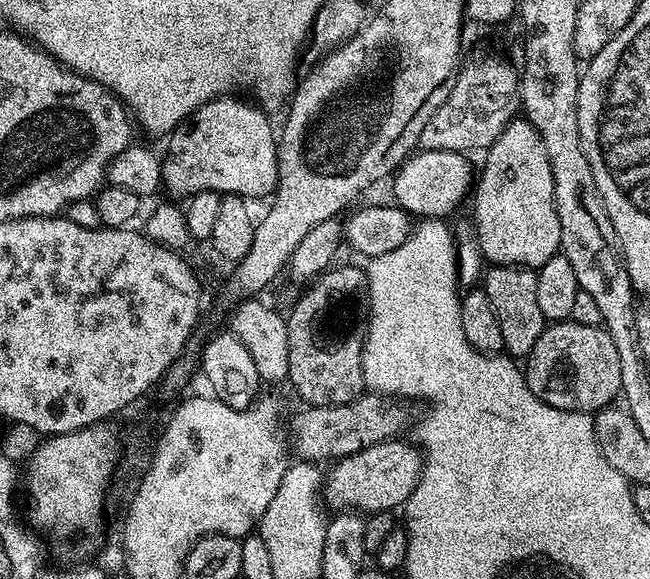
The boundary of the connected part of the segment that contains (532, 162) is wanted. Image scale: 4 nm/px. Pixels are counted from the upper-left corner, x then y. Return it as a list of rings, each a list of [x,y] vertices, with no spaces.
[[[513,118],[509,124],[502,130],[502,134],[498,134],[498,138],[483,153],[484,169],[479,169],[478,179],[474,184],[474,197],[476,201],[472,204],[472,220],[476,241],[480,247],[480,254],[484,257],[489,265],[499,266],[502,264],[510,264],[517,268],[530,268],[538,270],[546,262],[550,262],[552,256],[560,252],[560,227],[558,226],[558,214],[556,213],[556,203],[554,202],[554,176],[550,174],[550,160],[546,158],[546,148],[542,146],[542,138],[534,126],[527,118]]]

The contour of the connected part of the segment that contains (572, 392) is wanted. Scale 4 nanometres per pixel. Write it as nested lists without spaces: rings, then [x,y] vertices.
[[[571,318],[545,327],[538,342],[534,342],[534,350],[526,357],[522,371],[528,389],[558,410],[595,414],[620,396],[622,362],[614,338],[602,326],[582,326]]]

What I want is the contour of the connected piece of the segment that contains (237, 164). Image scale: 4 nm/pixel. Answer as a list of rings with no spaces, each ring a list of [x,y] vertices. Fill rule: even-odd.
[[[225,94],[206,102],[167,137],[172,153],[162,160],[163,191],[187,198],[199,192],[218,192],[230,196],[271,197],[280,179],[276,161],[277,133],[264,117],[265,109],[255,103],[235,100]]]

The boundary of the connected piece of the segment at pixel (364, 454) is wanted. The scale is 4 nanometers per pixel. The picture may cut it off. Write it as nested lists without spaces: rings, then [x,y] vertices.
[[[404,438],[383,440],[358,454],[335,461],[322,488],[323,503],[337,513],[355,510],[360,514],[392,512],[407,504],[422,471],[421,449],[409,444]]]

